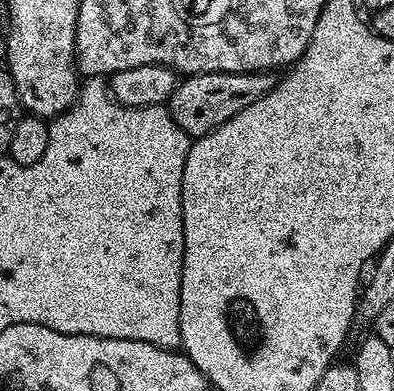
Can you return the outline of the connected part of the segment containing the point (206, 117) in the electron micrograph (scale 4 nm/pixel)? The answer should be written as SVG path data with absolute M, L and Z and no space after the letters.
M209 72L208 74L188 74L176 85L169 103L171 119L193 140L213 132L225 120L233 120L241 108L249 108L253 100L261 100L265 92L275 87L274 73L257 72Z

